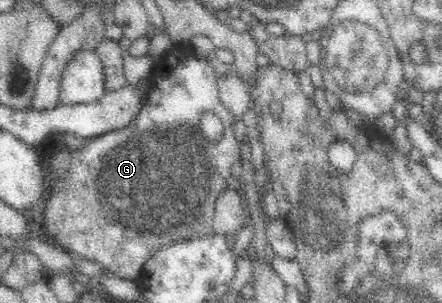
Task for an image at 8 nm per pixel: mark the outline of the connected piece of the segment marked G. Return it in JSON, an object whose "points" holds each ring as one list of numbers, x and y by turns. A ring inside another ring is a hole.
{"points":[[186,47,172,48,162,60,156,62,156,66,150,76,152,77,154,87,151,98,146,104,146,107,142,109,142,114,134,122,130,122,130,126,126,126,124,130,115,131,114,133,110,132,108,135,86,139,82,148,69,150,68,148,61,149,58,147,58,152,43,157,44,162,46,162,45,180,48,181,48,188,47,195,39,211,39,217,42,222,42,230,44,231,45,237,50,237,52,240,56,238,56,244,77,259,98,263,104,266,114,276,133,282,139,280,143,262,149,252,156,250,162,245,182,242,182,240,189,239,190,237,202,236,203,234,213,232,214,203,216,197,222,189,227,187,228,179,230,179,232,173,232,164,241,158,241,148,234,138,232,129,233,114,230,114,230,111,226,110,222,105,217,88,218,77,216,72,214,72,214,68,209,63,196,57],[204,111,216,113,224,124,225,134,222,136,222,141,216,142,216,144,206,142,200,134,198,117]]}

